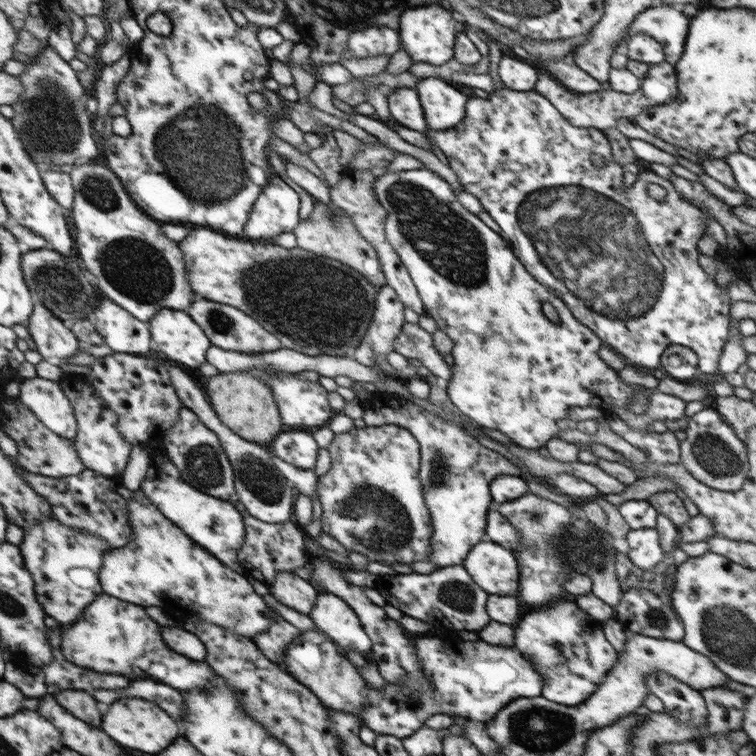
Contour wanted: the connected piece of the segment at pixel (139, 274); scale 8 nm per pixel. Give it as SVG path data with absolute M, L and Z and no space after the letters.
M99 162L74 165L69 172L74 196L72 218L76 226L78 262L95 277L100 295L149 323L162 309L187 311L199 301L192 291L178 242L170 241L126 194L113 169Z

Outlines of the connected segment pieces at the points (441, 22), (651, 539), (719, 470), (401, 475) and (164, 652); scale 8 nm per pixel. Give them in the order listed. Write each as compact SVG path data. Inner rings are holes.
M427 4L406 10L399 20L399 35L401 43L414 63L428 62L440 66L454 58L454 49L457 35L463 31L464 24L452 17L451 11L444 9L440 4Z
M655 528L630 529L625 538L629 546L627 555L641 570L651 571L664 559L665 554Z
M704 408L690 417L686 439L679 444L683 467L703 485L724 492L736 492L742 488L751 468L747 447L713 408Z
M394 424L379 425L378 427L351 428L348 432L335 434L331 445L327 447L329 450L332 468L325 475L317 479L317 493L322 506L321 527L323 532L327 532L334 540L346 547L346 550L364 554L370 562L379 562L384 565L392 564L407 564L412 565L415 562L427 562L428 554L431 554L431 536L433 535L433 526L431 523L431 514L426 506L424 495L422 492L423 486L419 477L419 468L421 461L419 442L414 438L414 435L405 428L395 426Z
M104 592L85 608L77 622L78 624L68 628L61 627L61 653L68 662L76 666L90 668L102 674L116 672L130 680L162 680L162 684L180 688L180 692L208 688L212 684L212 668L206 662L188 660L186 656L172 652L162 642L158 624L146 616L142 605L120 600Z

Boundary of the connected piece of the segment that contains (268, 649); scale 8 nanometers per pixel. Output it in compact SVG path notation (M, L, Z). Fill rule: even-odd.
M269 607L269 609L273 612L274 624L271 624L266 632L256 635L252 640L267 659L276 664L282 664L280 658L284 656L286 646L296 640L302 632L292 624L288 624L273 608Z

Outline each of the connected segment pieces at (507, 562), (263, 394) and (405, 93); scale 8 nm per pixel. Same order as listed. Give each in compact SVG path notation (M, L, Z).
M482 541L472 547L462 565L488 594L515 596L520 588L520 575L512 552L494 541Z
M236 371L234 374L219 372L210 377L206 384L206 394L218 419L244 440L268 446L282 430L281 416L268 384L250 374L244 374L244 371Z
M398 88L388 96L388 102L390 114L396 123L420 132L428 129L424 109L415 89Z

